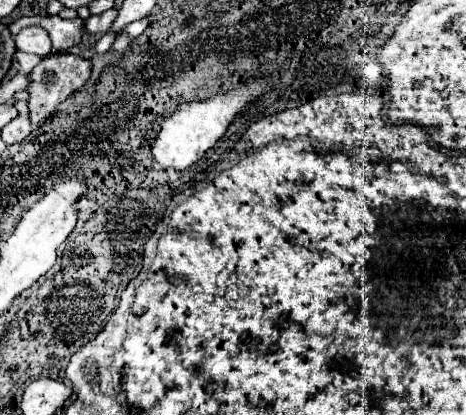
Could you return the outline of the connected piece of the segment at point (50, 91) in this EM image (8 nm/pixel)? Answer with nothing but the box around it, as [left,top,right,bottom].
[28,53,90,125]

